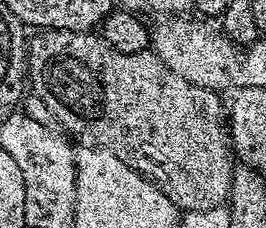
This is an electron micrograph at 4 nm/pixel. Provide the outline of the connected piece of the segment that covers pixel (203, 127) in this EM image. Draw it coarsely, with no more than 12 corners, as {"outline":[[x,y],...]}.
{"outline":[[40,29],[30,91],[181,212],[228,203],[217,92],[151,50]]}

